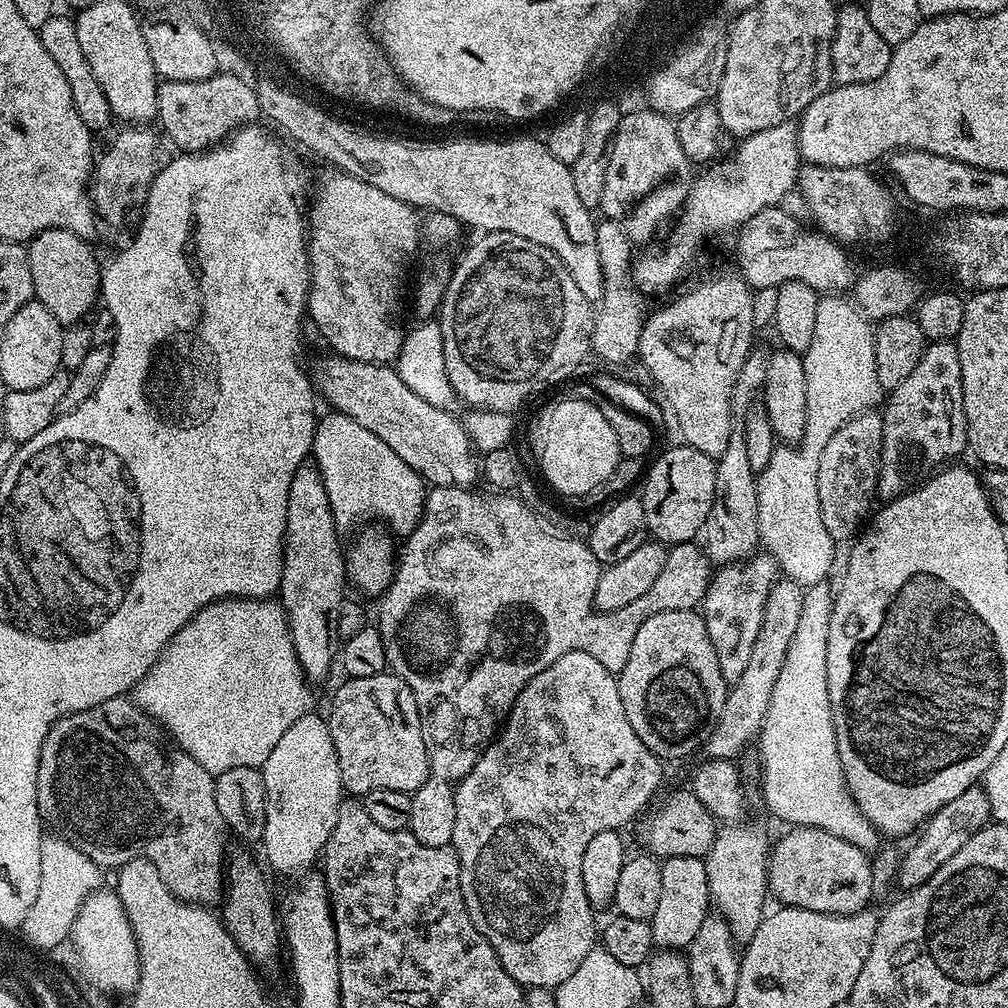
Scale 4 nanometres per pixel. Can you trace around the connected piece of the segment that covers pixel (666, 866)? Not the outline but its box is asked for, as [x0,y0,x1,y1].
[650,856,710,950]

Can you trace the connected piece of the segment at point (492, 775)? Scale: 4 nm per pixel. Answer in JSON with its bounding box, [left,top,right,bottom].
[450,652,664,989]

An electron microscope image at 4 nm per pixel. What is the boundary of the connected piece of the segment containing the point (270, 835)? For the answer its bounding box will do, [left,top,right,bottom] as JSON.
[262,711,345,874]

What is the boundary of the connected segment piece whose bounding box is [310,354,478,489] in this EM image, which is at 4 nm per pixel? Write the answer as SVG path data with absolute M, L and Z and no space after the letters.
M335 354L327 355L310 368L310 376L314 381L315 391L323 399L325 396L335 411L354 418L354 422L366 426L370 434L378 434L378 438L382 438L382 442L386 442L386 446L390 446L390 450L394 450L394 454L398 454L398 458L402 458L402 462L406 462L406 466L410 466L429 485L466 489L471 489L475 485L472 483L475 482L476 476L478 480L478 460L472 457L472 452L474 453L472 437L469 429L465 425L463 428L451 416L453 413L449 409L434 406L426 402L426 398L414 394L414 390L410 390L410 386L402 382L400 373L395 367L358 362Z

